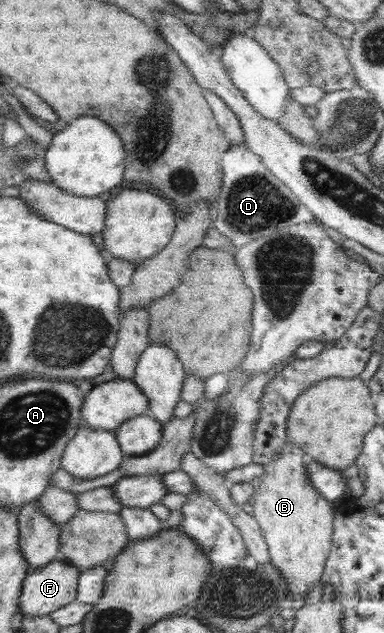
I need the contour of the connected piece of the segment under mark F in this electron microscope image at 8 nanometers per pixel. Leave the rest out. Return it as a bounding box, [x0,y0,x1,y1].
[20,558,81,616]

